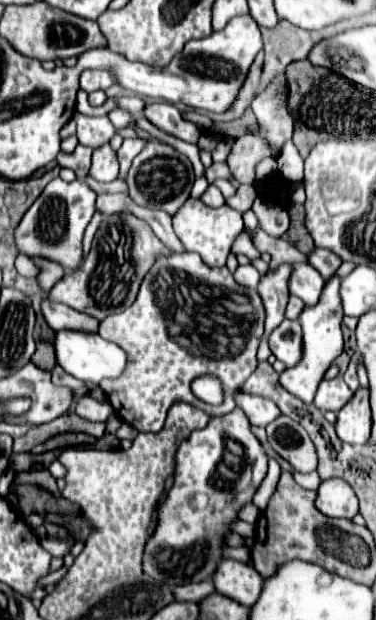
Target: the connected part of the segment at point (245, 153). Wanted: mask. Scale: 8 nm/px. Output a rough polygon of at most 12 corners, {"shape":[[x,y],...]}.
{"shape":[[253,135],[235,139],[227,165],[239,183],[255,179],[257,163],[275,147]]}

